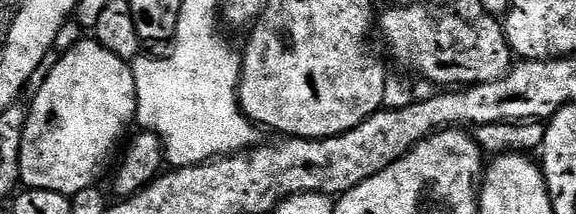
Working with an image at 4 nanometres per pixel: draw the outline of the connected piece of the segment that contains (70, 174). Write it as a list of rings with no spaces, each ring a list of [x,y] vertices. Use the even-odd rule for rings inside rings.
[[[96,39],[89,40],[79,40],[78,44],[65,50],[59,56],[62,58],[51,67],[50,74],[43,79],[34,102],[29,102],[26,130],[20,147],[23,174],[34,173],[33,188],[56,191],[68,198],[91,188],[97,182],[94,180],[101,175],[106,160],[114,153],[114,148],[116,153],[120,142],[127,136],[126,128],[129,127],[130,121],[132,125],[138,112],[133,68],[116,55],[112,55],[112,51],[105,49]]]

